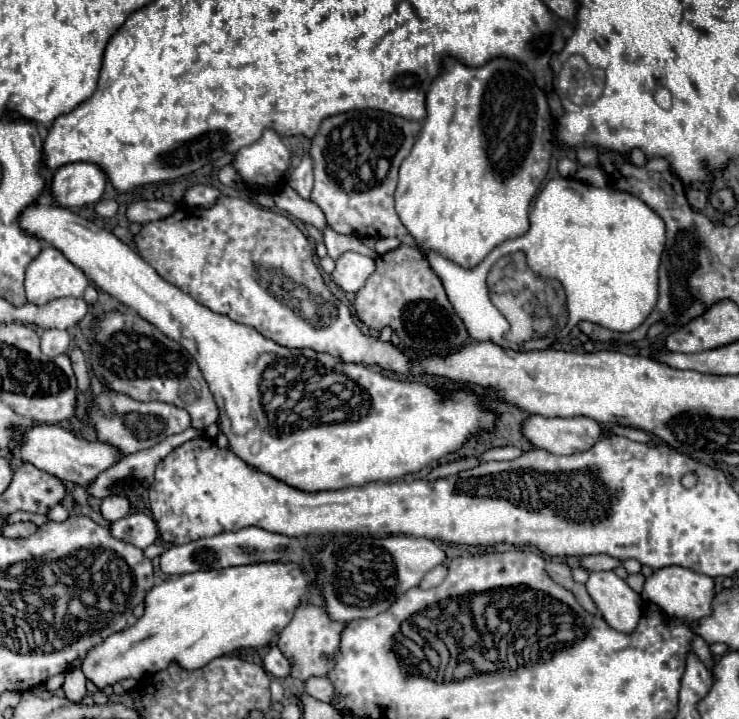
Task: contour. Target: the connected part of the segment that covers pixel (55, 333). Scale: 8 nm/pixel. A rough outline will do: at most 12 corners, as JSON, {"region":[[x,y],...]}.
{"region":[[45,329],[41,351],[47,357],[65,353],[69,333]]}

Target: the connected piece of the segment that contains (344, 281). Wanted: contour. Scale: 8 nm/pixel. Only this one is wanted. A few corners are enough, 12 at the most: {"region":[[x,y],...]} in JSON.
{"region":[[341,255],[333,279],[347,293],[359,291],[375,271],[373,259]]}

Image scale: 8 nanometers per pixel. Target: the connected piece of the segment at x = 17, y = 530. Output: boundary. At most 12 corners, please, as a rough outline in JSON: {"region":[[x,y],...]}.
{"region":[[31,521],[3,525],[5,537],[29,537],[37,531]]}

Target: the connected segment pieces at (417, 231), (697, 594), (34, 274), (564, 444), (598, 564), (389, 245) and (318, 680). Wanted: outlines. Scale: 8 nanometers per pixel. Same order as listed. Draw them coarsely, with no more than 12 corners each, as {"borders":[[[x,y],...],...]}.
{"borders":[[[445,57],[395,209],[479,265],[529,229],[553,117],[507,57]],[[687,567],[653,571],[641,597],[669,617],[711,613],[713,579]],[[55,247],[25,273],[27,301],[83,297],[87,275]],[[529,415],[521,433],[537,449],[575,455],[601,427],[589,417]],[[609,555],[581,559],[587,571],[611,571],[621,561]],[[379,239],[375,251],[379,255],[401,245],[399,239]],[[325,677],[305,681],[305,691],[321,701],[331,701],[331,683]]]}

